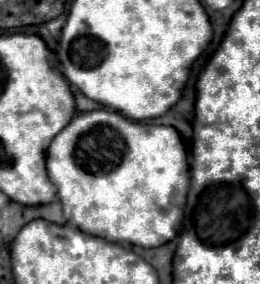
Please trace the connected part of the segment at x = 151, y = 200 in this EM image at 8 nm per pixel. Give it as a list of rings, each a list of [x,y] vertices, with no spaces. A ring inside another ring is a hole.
[[[95,109],[95,111],[87,111],[87,113],[77,113],[71,123],[51,141],[49,151],[47,151],[47,173],[49,179],[53,181],[53,185],[57,187],[57,195],[61,199],[63,205],[63,215],[67,209],[67,219],[77,225],[83,233],[113,241],[113,243],[121,243],[127,241],[131,245],[139,245],[139,247],[159,247],[169,243],[173,237],[180,232],[181,221],[183,219],[183,207],[185,207],[185,197],[187,197],[187,189],[189,189],[189,163],[187,163],[187,151],[185,145],[179,137],[179,133],[173,127],[167,125],[149,125],[149,123],[137,123],[137,121],[129,121],[123,115],[119,115],[117,111],[107,111],[107,109]]]

